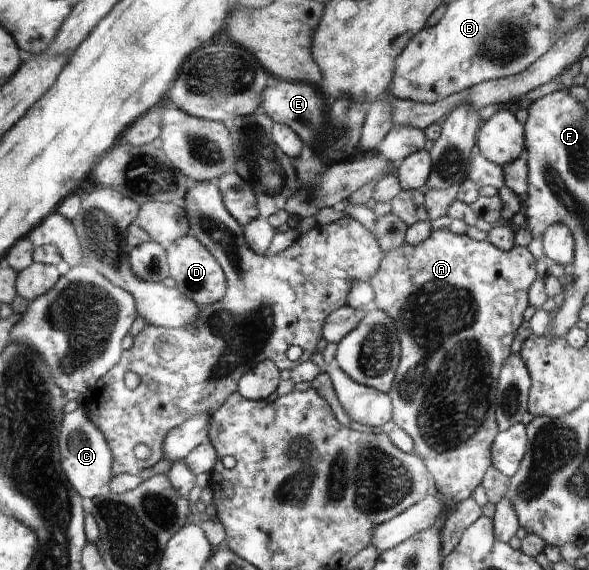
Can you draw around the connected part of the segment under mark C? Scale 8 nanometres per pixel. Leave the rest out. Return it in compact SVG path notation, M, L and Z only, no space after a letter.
M81 404L73 413L65 416L63 422L63 433L61 433L61 449L63 455L63 467L75 489L83 495L94 500L103 493L103 489L113 479L113 465L115 465L115 453L103 435L103 431L89 419L87 409Z

